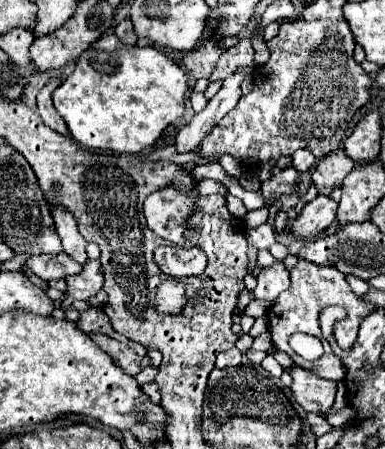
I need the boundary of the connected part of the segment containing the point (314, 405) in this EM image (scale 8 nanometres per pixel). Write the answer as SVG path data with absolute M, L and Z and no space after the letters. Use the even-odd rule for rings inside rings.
M293 366L287 372L293 378L291 392L295 401L306 412L328 414L335 400L335 382L321 380L319 376L313 376L313 372L299 366Z

